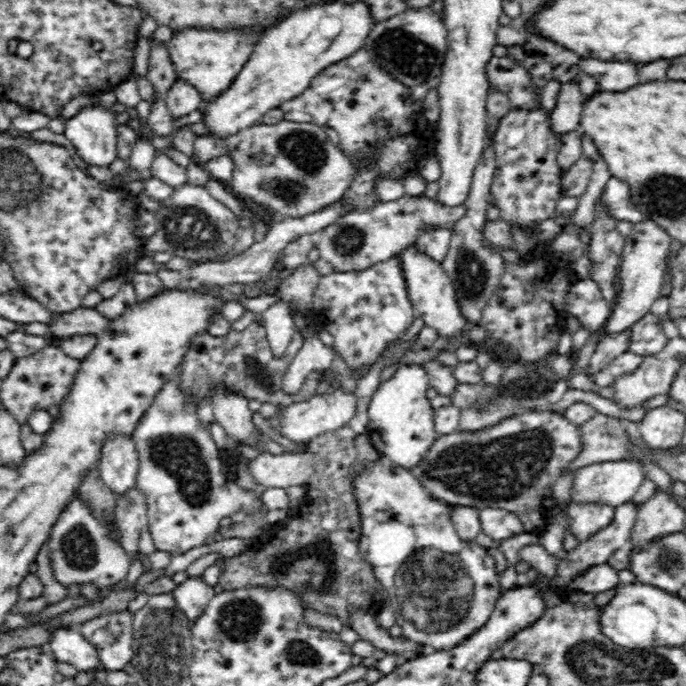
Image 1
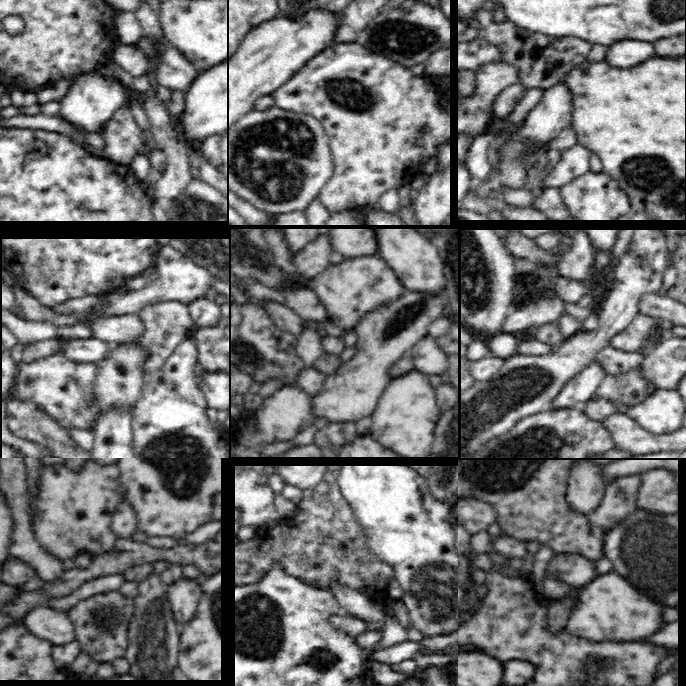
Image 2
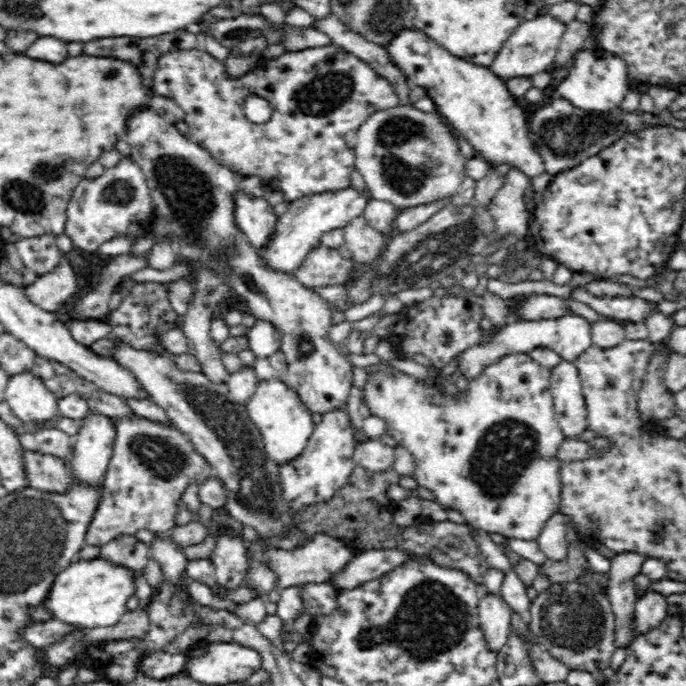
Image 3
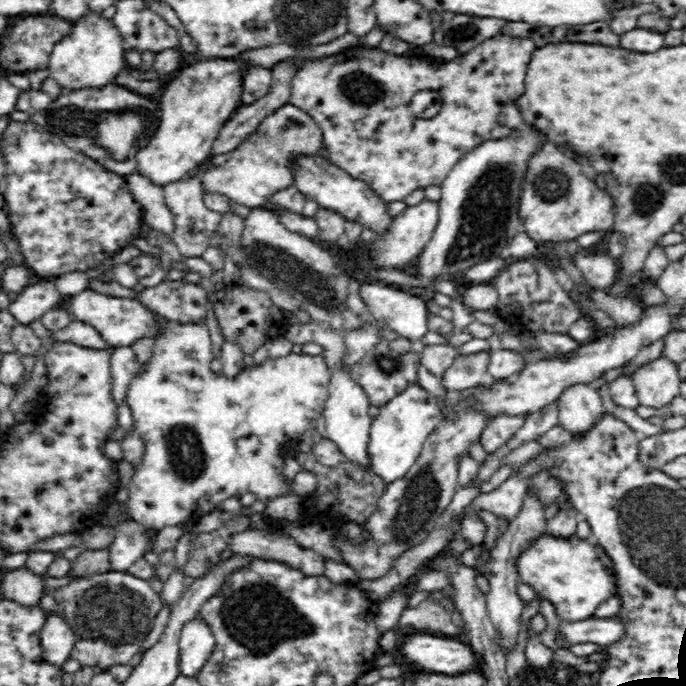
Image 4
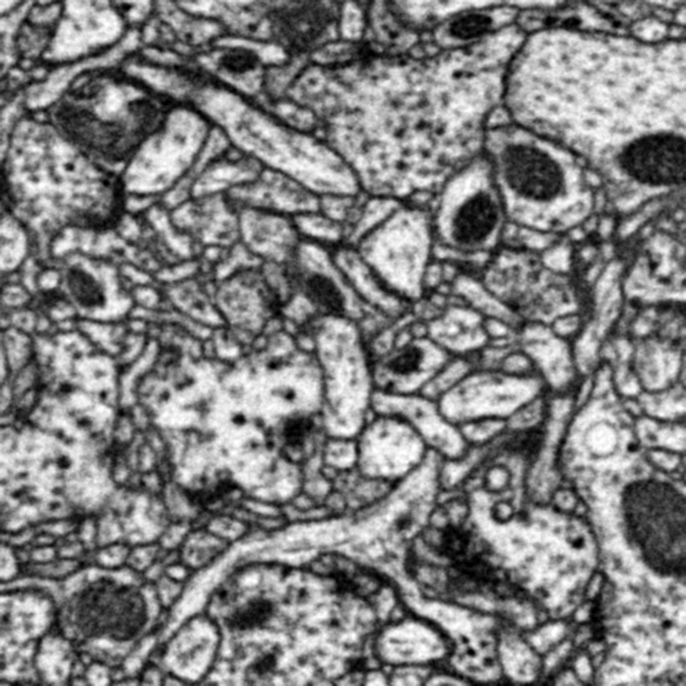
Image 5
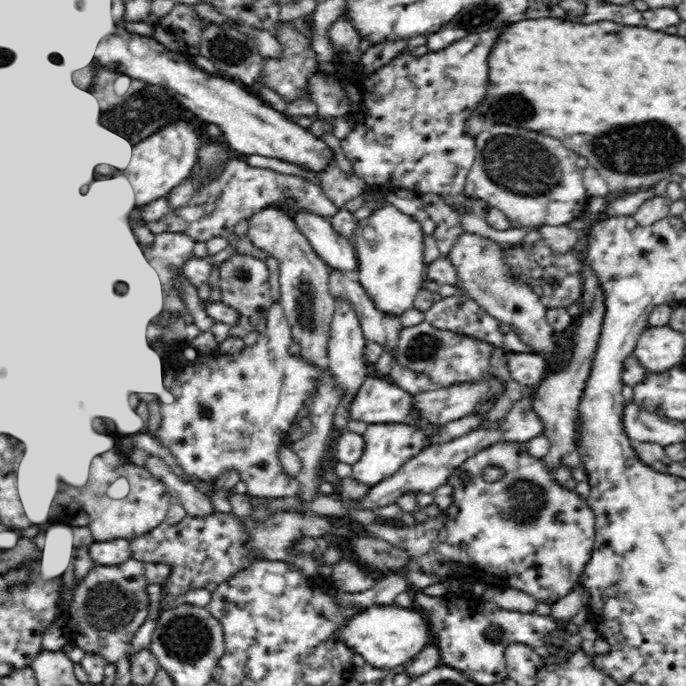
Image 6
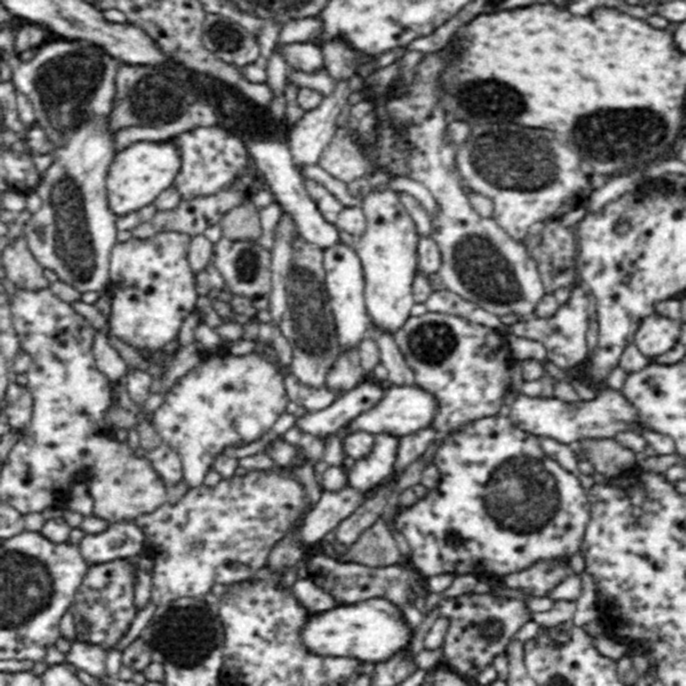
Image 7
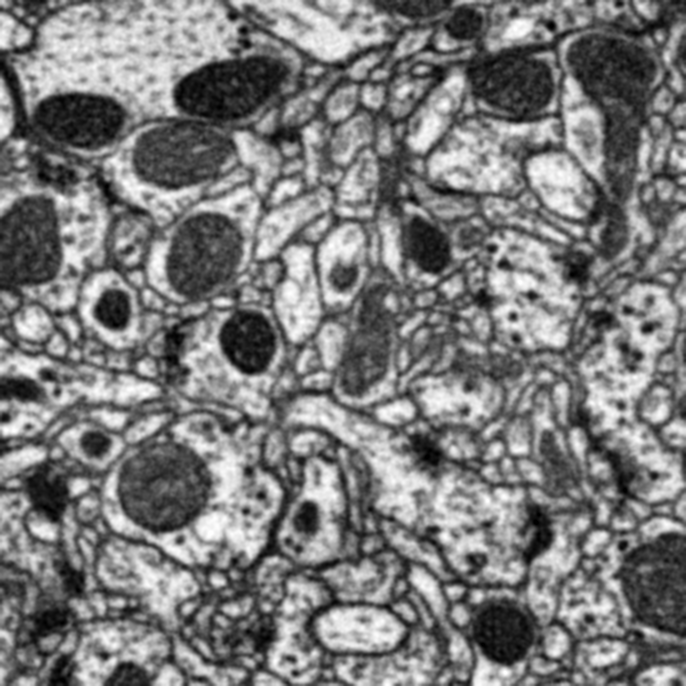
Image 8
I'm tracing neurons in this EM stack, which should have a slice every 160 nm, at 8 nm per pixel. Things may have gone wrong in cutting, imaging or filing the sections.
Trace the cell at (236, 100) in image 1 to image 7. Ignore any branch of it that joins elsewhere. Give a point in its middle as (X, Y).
(140, 173)

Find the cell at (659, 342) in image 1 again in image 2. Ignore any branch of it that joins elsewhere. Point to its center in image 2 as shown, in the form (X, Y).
(634, 340)

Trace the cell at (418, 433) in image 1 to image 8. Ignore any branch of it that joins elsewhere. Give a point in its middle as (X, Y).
(310, 532)

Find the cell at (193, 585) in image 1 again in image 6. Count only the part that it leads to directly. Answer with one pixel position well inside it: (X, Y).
(188, 642)

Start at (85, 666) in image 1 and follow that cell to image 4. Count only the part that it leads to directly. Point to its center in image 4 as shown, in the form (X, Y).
(23, 586)

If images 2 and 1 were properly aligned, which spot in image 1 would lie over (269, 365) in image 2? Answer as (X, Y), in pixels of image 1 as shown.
(267, 366)

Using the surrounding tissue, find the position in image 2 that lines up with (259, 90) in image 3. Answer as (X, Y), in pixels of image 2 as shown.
(418, 86)

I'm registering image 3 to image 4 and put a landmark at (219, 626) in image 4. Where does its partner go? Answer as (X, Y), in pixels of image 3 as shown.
(466, 626)

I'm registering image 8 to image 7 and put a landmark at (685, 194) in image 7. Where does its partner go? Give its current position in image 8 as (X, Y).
(0, 194)

